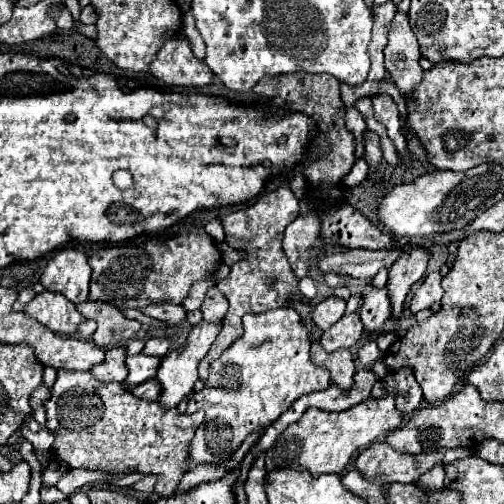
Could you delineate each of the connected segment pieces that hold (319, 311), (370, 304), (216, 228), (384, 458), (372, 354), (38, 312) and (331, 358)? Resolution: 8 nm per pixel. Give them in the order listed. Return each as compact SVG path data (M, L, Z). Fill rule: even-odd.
M328 297L324 301L320 301L316 307L314 307L314 313L312 313L312 321L318 329L328 329L330 325L334 325L342 315L344 315L344 309L346 309L346 301L338 299L338 297Z
M372 285L364 287L364 303L360 307L360 319L364 325L364 331L370 335L376 335L384 329L386 319L390 319L390 301L386 289L374 289Z
M213 218L208 220L204 225L204 229L216 242L219 243L225 240L224 229L218 219Z
M384 441L372 443L366 447L358 459L356 469L362 471L368 479L382 479L388 483L416 483L422 473L426 473L434 465L450 465L454 463L460 453L474 453L476 449L458 447L450 451L436 451L432 455L406 455L400 451L394 451Z
M368 341L360 351L358 351L358 361L366 367L372 367L378 359L384 357L384 351L380 351L380 347L376 345L376 341Z
M52 291L36 295L28 305L24 305L24 313L32 319L38 319L38 323L42 323L52 333L66 337L74 337L78 325L84 321L74 303L70 303L64 295Z
M312 343L312 349L310 349L310 357L312 357L312 363L318 365L318 367L324 367L330 371L330 377L332 377L332 383L336 387L340 387L342 391L348 391L352 387L352 377L354 377L354 357L350 355L350 351L336 351L336 353L326 353L320 343Z

